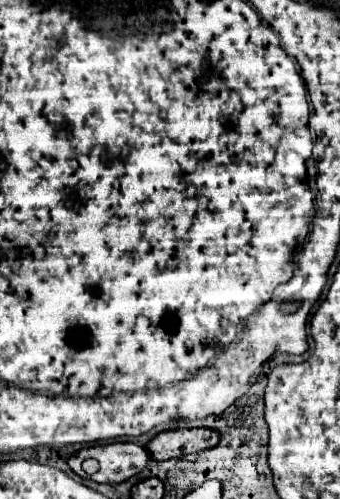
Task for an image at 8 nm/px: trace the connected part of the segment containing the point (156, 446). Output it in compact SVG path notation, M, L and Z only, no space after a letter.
M198 427L198 429L162 431L146 447L154 459L164 461L164 459L172 459L172 457L178 459L178 457L190 455L190 453L200 453L218 443L220 443L220 433L216 433L214 429L208 429L208 427Z

